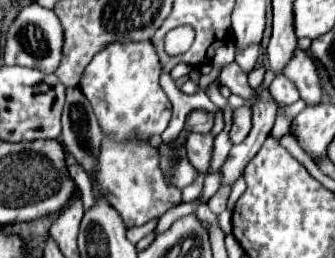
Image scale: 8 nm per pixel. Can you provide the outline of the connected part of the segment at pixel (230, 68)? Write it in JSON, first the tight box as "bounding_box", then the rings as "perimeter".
{"bounding_box":[218,61,256,105],"perimeter":[[[236,61],[234,63],[228,63],[228,65],[224,65],[220,69],[218,81],[220,81],[220,85],[226,85],[232,93],[240,95],[242,99],[252,101],[252,105],[254,105],[254,101],[256,101],[254,99],[254,91],[248,87],[248,77],[244,75],[244,71],[238,67]]]}

